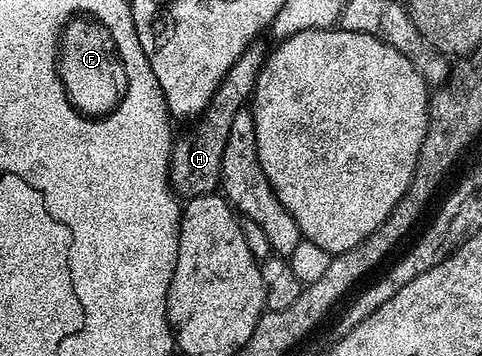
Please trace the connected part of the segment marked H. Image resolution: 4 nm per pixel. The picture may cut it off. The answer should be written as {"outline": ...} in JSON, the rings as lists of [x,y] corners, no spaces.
{"outline":[[[257,39],[246,47],[246,51],[240,56],[238,63],[234,63],[234,67],[230,67],[230,71],[218,87],[218,91],[214,91],[207,109],[195,122],[195,125],[197,124],[196,130],[193,133],[186,134],[181,141],[179,138],[173,144],[172,160],[168,166],[168,182],[172,185],[172,192],[177,197],[187,199],[217,192],[220,176],[222,175],[222,151],[226,151],[226,139],[230,136],[230,123],[234,123],[234,115],[238,115],[238,111],[249,104],[252,92],[256,89],[256,77],[260,74],[262,66],[264,66],[264,58],[270,52],[269,46],[264,46],[262,42],[263,40]]]}

